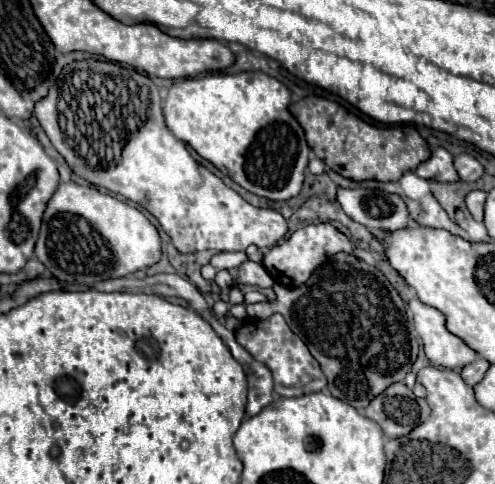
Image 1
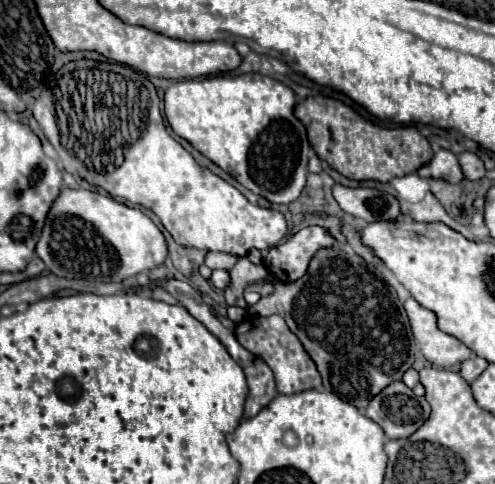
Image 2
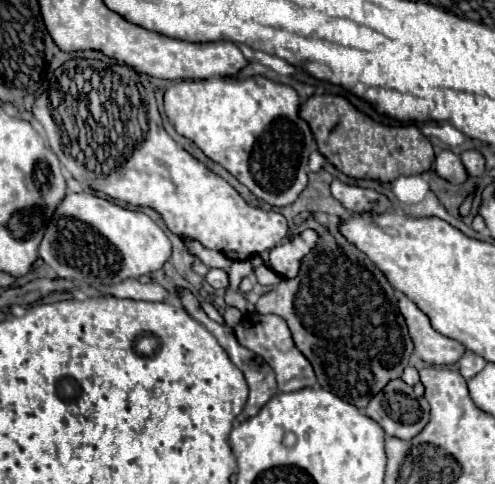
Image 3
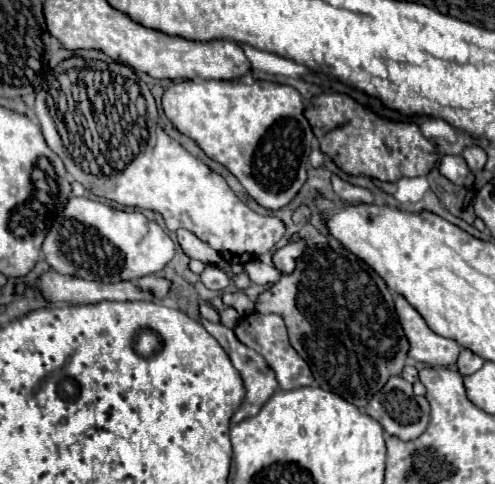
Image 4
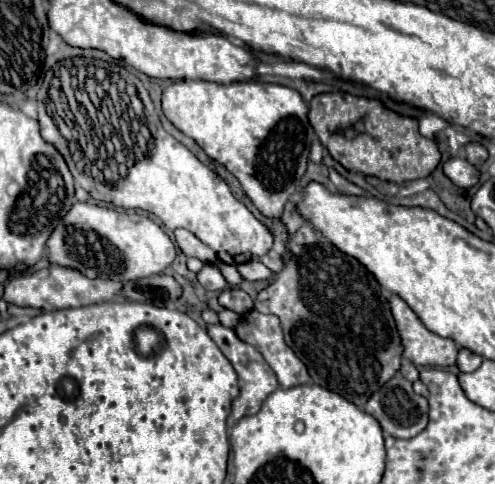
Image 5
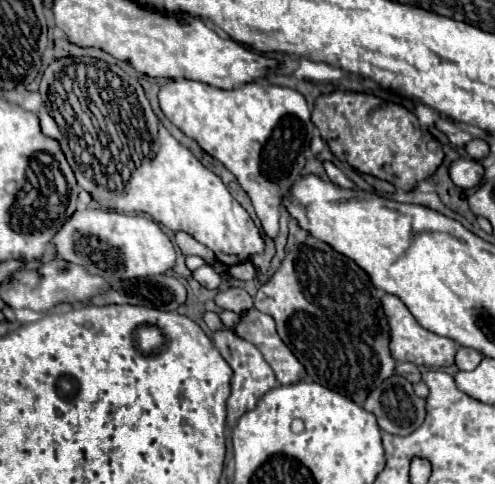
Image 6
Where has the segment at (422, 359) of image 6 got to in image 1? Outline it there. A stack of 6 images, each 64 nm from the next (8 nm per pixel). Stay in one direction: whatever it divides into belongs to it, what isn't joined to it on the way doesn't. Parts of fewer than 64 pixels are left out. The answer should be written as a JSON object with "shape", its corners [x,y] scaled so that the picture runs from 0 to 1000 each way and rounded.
{"shape":[[[832,616],[824,632],[836,649],[840,686],[853,698],[857,727],[877,756],[921,764],[921,760],[937,760],[941,752],[966,740],[966,731],[954,719],[945,719],[937,702],[905,686],[897,649],[885,636],[873,636],[848,624],[844,616]]]}

